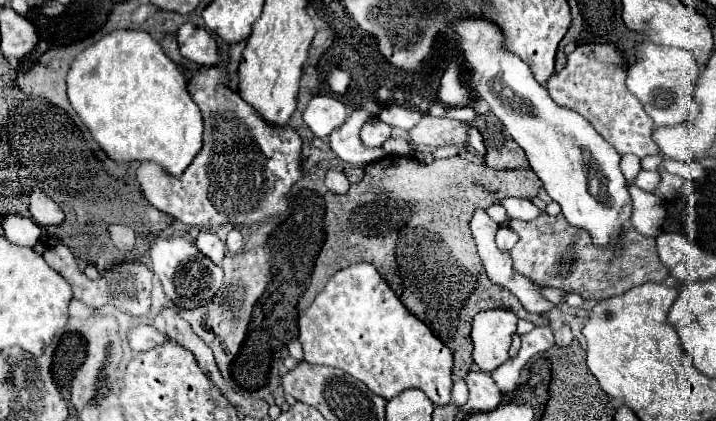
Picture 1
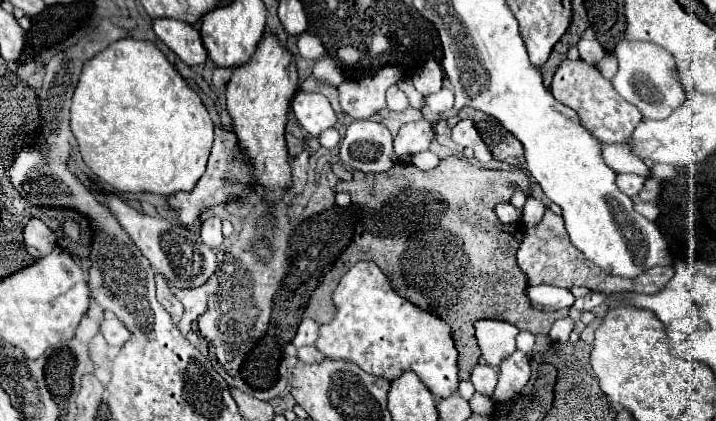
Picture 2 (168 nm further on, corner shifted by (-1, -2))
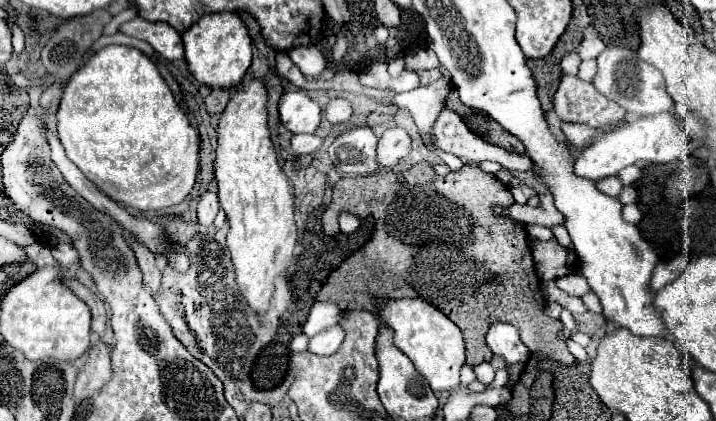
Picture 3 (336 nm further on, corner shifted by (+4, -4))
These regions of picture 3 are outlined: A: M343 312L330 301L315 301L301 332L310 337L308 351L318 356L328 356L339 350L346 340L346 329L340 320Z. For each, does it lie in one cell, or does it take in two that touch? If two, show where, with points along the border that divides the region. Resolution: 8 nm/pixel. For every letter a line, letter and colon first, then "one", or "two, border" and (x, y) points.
A: two, border (339, 323), (331, 324), (310, 337)

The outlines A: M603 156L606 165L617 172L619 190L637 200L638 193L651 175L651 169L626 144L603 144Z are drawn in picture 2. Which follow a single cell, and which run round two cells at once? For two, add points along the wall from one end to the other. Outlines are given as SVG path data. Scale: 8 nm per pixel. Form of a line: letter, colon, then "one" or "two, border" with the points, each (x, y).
A: two, border (617, 173), (628, 172), (646, 177)

